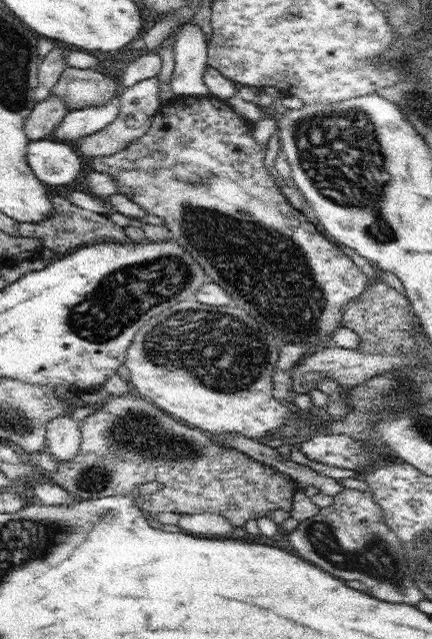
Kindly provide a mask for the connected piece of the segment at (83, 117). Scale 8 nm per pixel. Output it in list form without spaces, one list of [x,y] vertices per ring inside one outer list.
[[[120,95],[112,96],[106,106],[90,106],[82,110],[71,110],[60,126],[55,128],[53,139],[79,141],[82,137],[94,134],[116,119],[120,110]]]

